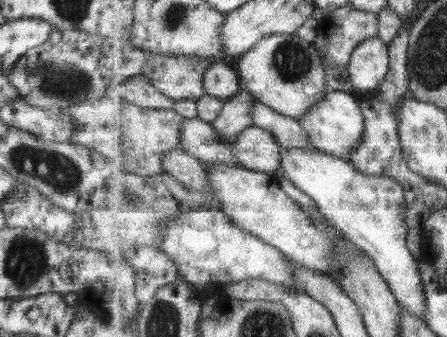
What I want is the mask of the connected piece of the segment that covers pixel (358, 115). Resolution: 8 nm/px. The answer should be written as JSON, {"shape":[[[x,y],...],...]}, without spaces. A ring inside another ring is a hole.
{"shape":[[[351,91],[327,93],[327,98],[312,108],[301,120],[309,130],[316,148],[350,160],[354,152],[364,144],[368,132],[368,116],[364,104],[357,100],[357,96],[351,94]]]}

